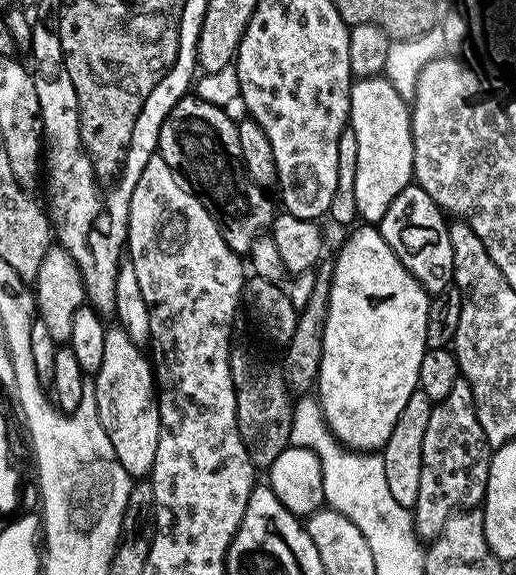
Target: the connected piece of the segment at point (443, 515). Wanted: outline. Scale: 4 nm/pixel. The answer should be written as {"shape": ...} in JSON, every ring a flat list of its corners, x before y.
{"shape":[[467,379,454,381,450,393,432,404,430,422,422,437,422,477,418,481,418,501,410,508,416,536,421,541,437,539,450,517,483,504,492,451,482,433,474,405,474,393]]}

